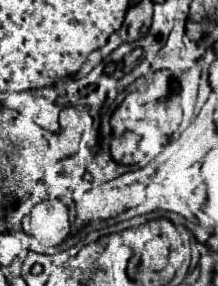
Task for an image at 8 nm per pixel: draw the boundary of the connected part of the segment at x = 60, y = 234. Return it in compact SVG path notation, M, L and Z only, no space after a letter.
M46 198L40 204L36 204L30 212L30 222L32 236L48 246L62 244L72 232L66 204L54 198Z

